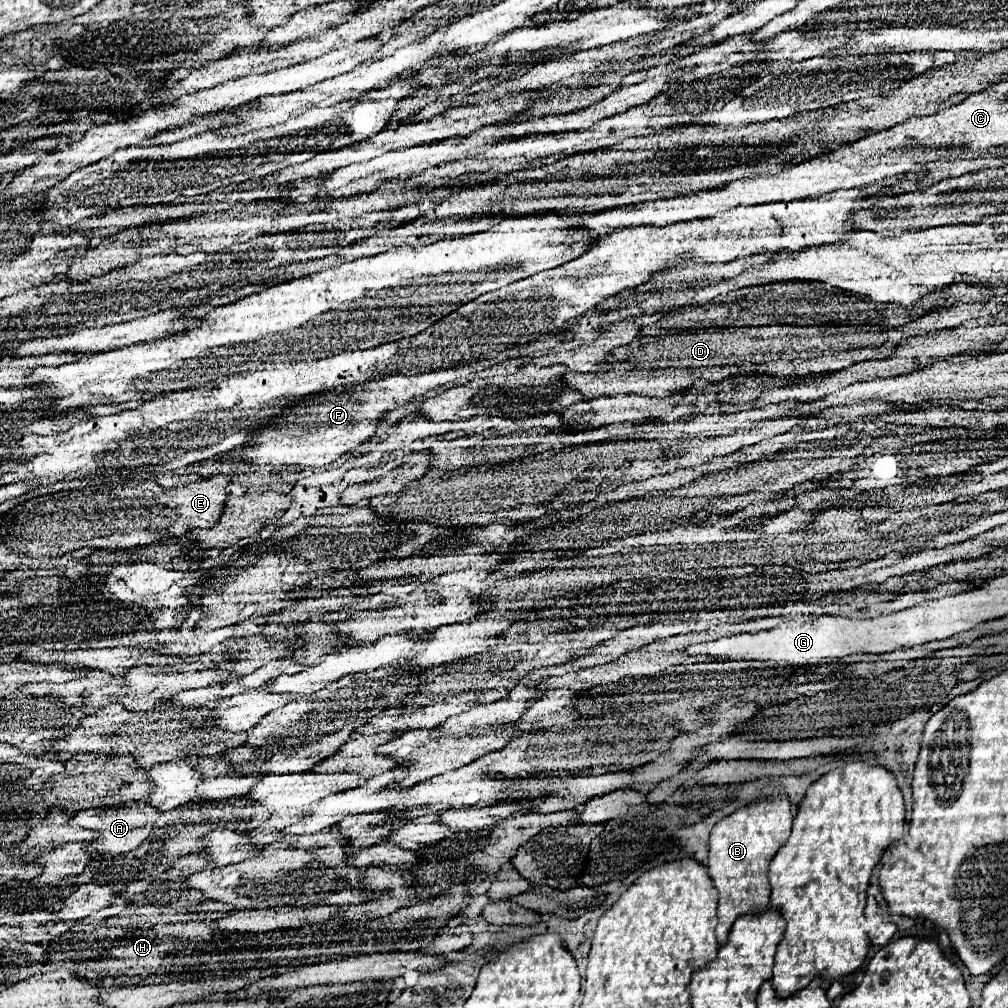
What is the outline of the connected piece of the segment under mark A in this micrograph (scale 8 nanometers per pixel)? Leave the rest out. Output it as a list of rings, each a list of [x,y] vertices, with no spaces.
[[[129,802],[121,807],[89,808],[89,810],[79,810],[71,814],[71,824],[81,826],[81,828],[91,828],[97,832],[97,840],[87,842],[89,848],[85,852],[101,852],[101,854],[111,854],[119,856],[123,852],[129,852],[137,848],[141,842],[144,842],[153,829],[154,822],[159,817],[158,811],[150,804],[141,802]]]

